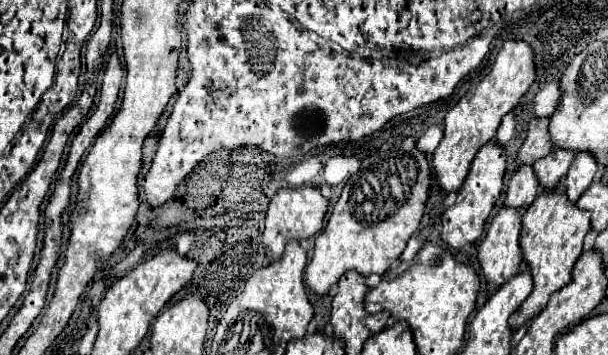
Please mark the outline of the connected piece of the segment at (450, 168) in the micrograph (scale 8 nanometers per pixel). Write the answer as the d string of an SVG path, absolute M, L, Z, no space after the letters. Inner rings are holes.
M504 42L502 50L498 52L492 72L488 72L480 84L476 86L474 94L464 94L454 108L446 114L444 120L444 138L438 144L438 148L432 154L432 170L438 182L438 188L442 194L456 192L464 178L468 176L470 164L476 156L476 152L494 138L502 116L512 112L518 104L518 100L526 94L530 84L534 82L534 52L526 42Z

